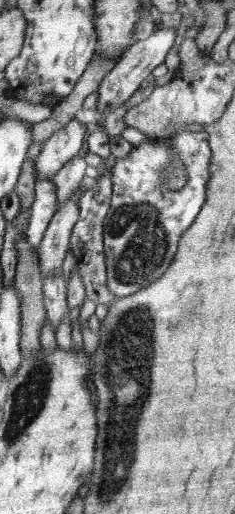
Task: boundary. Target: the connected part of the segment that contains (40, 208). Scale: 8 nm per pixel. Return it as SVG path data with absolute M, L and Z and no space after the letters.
M53 180L38 181L35 184L35 200L30 206L30 220L28 220L28 230L26 230L26 241L35 246L38 253L38 247L44 231L50 219L54 216L56 209L56 192Z

